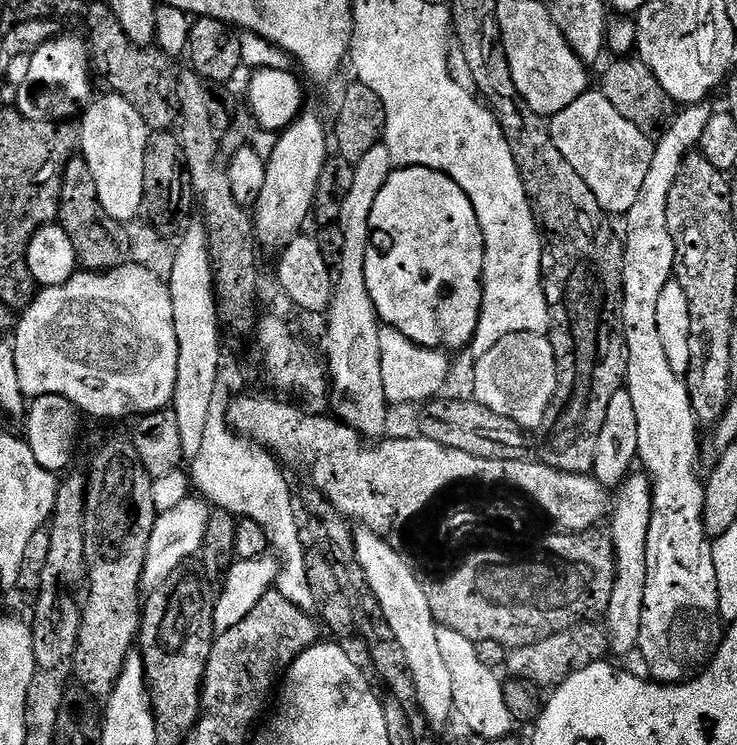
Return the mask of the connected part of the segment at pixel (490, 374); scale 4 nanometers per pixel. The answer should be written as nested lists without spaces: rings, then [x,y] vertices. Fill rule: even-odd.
[[[519,332],[518,334],[506,334],[489,352],[483,353],[476,364],[476,373],[472,376],[472,392],[477,404],[494,410],[494,414],[502,414],[502,418],[510,418],[519,428],[531,430],[536,428],[544,420],[544,415],[549,415],[552,401],[557,399],[556,376],[556,355],[551,339],[544,334],[530,334]]]

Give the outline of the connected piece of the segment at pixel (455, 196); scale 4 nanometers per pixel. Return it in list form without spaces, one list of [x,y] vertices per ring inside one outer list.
[[[397,167],[382,186],[378,198],[374,198],[374,210],[370,210],[368,230],[366,290],[370,292],[370,298],[376,307],[376,314],[381,321],[422,347],[443,350],[467,349],[472,343],[472,335],[476,332],[477,322],[480,321],[480,278],[484,265],[484,239],[482,238],[482,226],[478,226],[478,214],[474,214],[474,206],[470,202],[470,198],[466,198],[462,186],[458,186],[458,182],[454,182],[446,174],[435,172],[429,168]]]

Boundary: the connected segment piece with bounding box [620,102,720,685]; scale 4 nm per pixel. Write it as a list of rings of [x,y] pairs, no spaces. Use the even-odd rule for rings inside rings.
[[[708,102],[681,107],[671,117],[667,127],[659,133],[660,141],[657,139],[652,149],[650,170],[646,170],[642,190],[638,190],[638,198],[634,198],[634,206],[630,206],[626,214],[628,236],[623,237],[624,294],[620,317],[624,323],[626,346],[629,347],[626,390],[634,406],[634,418],[638,422],[636,454],[639,463],[644,463],[643,471],[651,480],[652,490],[652,517],[649,522],[649,536],[646,538],[645,600],[641,612],[641,633],[637,640],[638,655],[640,654],[648,667],[647,675],[663,685],[678,684],[689,679],[709,659],[714,648],[712,619],[717,619],[720,610],[716,572],[712,568],[709,545],[704,545],[704,484],[701,477],[700,480],[696,477],[696,454],[700,450],[700,440],[696,437],[698,423],[691,408],[685,381],[676,376],[674,370],[670,370],[670,362],[666,362],[666,350],[662,350],[662,338],[658,338],[657,320],[658,294],[662,294],[662,286],[673,279],[676,270],[674,238],[670,238],[666,222],[666,202],[670,198],[670,186],[674,186],[674,178],[684,157],[699,145],[702,130],[706,130],[706,122],[710,122],[713,111],[713,105],[708,105]]]

